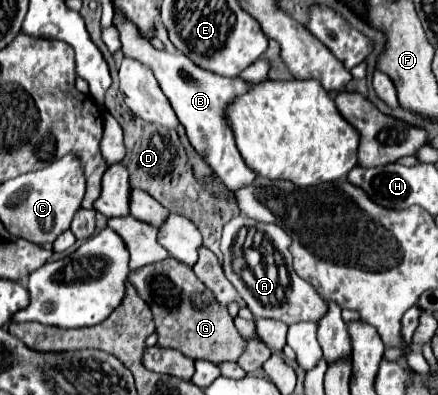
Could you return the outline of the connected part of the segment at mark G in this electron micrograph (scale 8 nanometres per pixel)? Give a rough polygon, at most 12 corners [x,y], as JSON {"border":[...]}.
{"border":[[169,256],[129,282],[157,344],[237,360],[243,338],[191,266]]}

